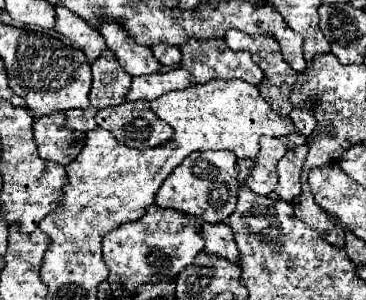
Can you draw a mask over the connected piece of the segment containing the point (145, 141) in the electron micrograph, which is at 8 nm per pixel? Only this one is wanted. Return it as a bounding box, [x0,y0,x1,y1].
[96,100,172,150]

